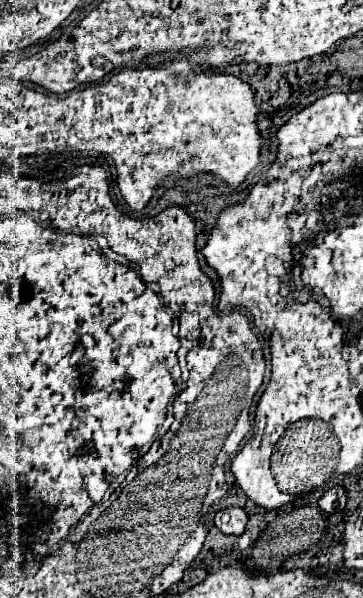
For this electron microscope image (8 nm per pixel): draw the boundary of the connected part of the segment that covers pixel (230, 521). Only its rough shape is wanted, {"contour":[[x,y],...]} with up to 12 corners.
{"contour":[[240,506],[220,510],[214,518],[224,534],[242,534],[248,514]]}

